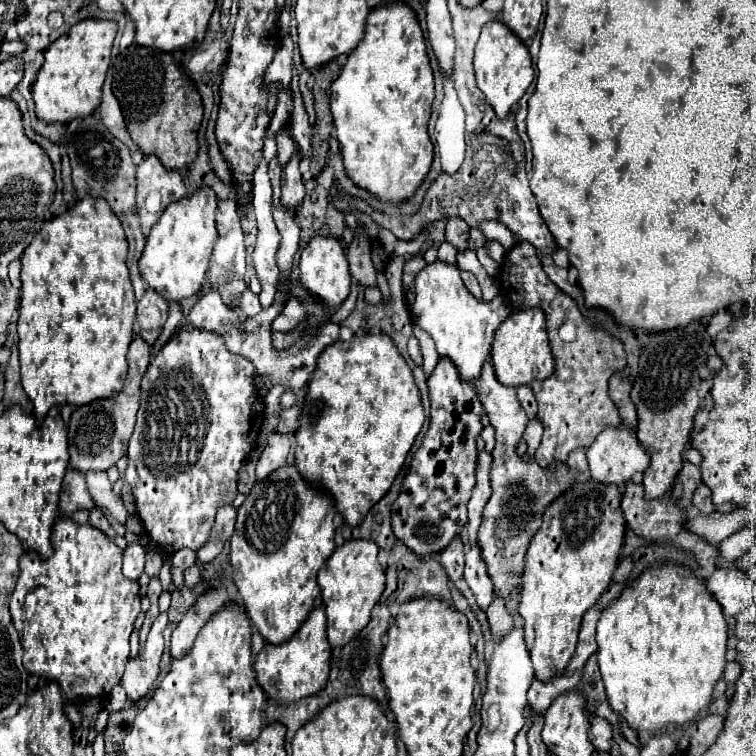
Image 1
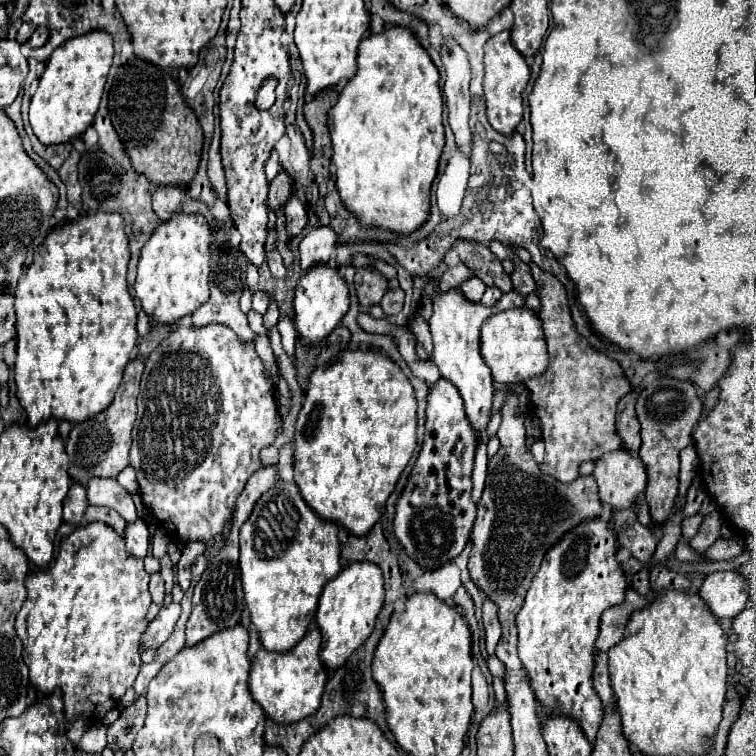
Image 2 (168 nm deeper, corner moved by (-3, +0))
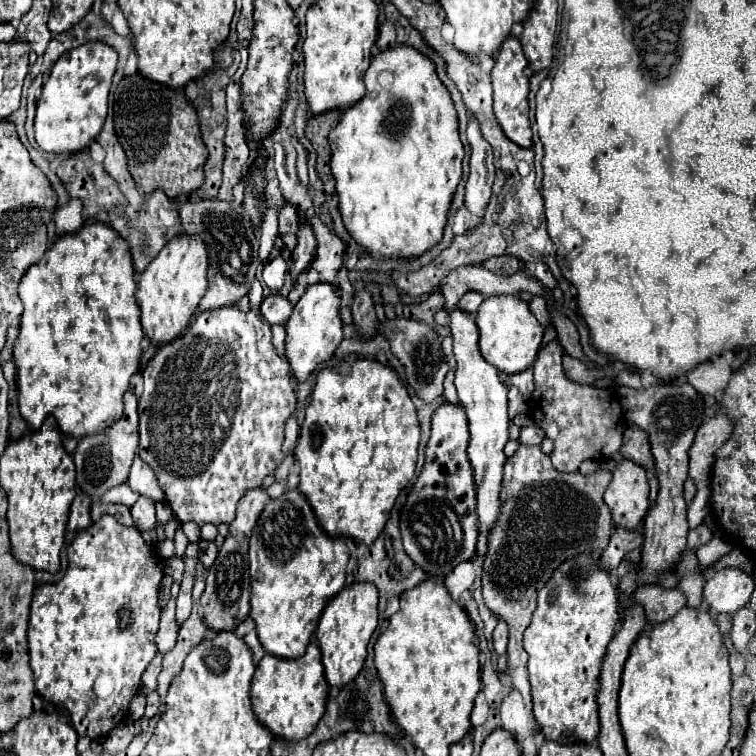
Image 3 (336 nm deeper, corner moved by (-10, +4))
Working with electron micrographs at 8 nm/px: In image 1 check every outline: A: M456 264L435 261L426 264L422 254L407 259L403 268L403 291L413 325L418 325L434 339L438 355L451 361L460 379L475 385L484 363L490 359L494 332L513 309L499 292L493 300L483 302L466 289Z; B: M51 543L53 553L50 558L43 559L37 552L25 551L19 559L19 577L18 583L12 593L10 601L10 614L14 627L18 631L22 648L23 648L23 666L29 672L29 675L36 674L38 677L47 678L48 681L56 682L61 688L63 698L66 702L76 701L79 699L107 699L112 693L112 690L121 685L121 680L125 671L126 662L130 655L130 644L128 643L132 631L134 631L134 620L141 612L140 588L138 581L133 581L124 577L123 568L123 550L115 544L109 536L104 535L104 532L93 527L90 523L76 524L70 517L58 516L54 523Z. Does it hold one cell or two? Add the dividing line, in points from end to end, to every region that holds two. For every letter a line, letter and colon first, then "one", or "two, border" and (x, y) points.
A: two, border (427, 265), (415, 276), (414, 300), (411, 310)
B: one

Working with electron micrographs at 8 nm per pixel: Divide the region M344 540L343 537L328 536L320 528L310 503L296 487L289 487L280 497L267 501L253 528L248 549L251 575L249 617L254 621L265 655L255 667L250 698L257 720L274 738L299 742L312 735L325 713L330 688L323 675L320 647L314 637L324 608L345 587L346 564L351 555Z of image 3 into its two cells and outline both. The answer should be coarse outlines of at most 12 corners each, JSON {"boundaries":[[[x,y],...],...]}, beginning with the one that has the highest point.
{"boundaries":[[[296,487],[248,549],[265,653],[304,656],[351,555]],[[320,647],[265,653],[252,710],[274,738],[299,742],[325,713]]]}

